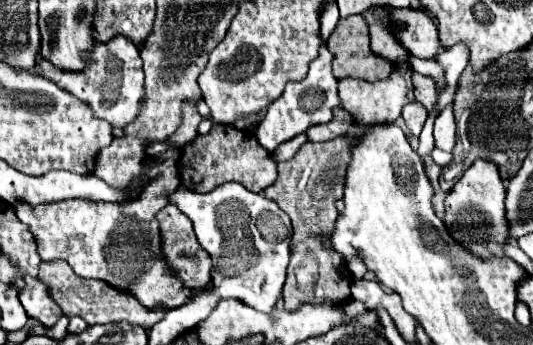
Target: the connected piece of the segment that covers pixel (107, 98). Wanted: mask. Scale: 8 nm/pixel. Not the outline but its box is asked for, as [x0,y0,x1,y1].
[34,36,144,128]

